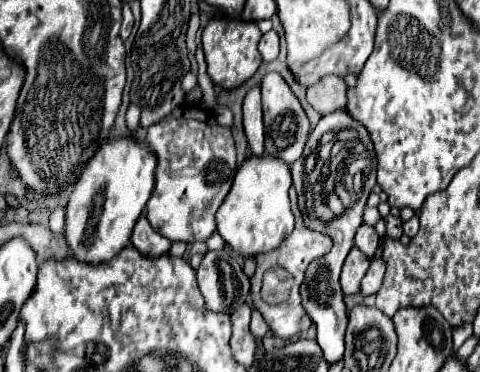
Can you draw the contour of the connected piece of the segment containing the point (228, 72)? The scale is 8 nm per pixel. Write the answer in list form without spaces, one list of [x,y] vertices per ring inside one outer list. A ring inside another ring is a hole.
[[[230,17],[210,19],[202,31],[202,49],[206,55],[208,77],[212,79],[212,83],[222,89],[234,89],[242,85],[246,79],[250,79],[262,63],[262,57],[256,49],[260,37],[262,33],[258,25],[252,21],[240,21]]]

